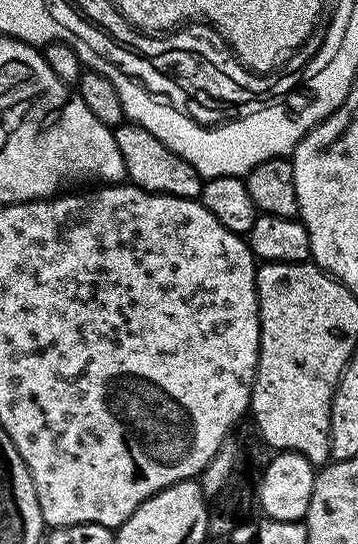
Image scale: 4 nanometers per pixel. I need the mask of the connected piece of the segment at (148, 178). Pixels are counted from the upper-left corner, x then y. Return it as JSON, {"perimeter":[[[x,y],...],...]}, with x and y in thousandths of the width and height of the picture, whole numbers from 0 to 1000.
{"perimeter":[[[346,224],[318,237],[327,276],[338,276],[338,290],[349,290],[355,331],[408,353],[436,353],[464,360],[492,360],[520,368],[556,368],[567,358],[570,329],[506,283],[483,283],[461,261],[427,254],[416,239],[388,228]]]}

